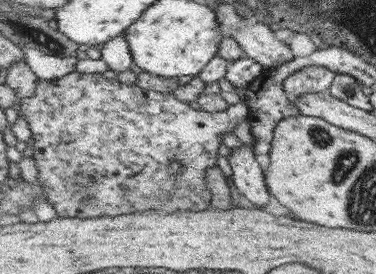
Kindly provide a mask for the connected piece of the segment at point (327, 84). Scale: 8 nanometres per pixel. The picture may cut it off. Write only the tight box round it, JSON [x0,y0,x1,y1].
[285,66,336,103]

